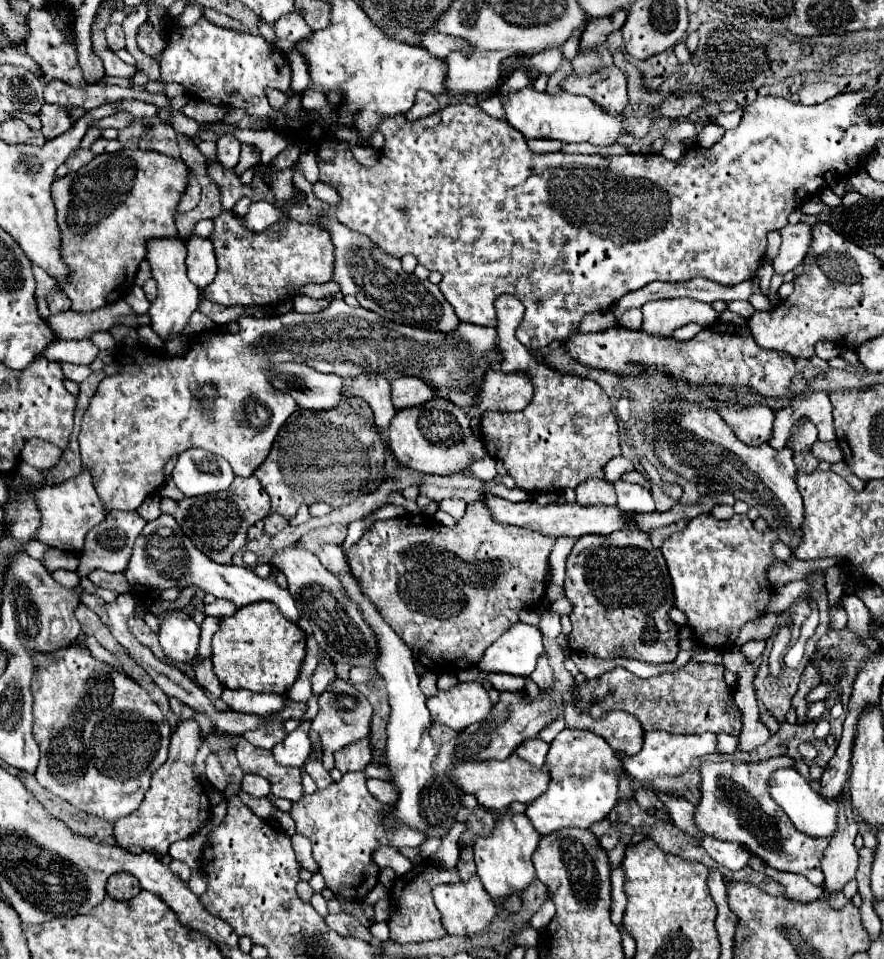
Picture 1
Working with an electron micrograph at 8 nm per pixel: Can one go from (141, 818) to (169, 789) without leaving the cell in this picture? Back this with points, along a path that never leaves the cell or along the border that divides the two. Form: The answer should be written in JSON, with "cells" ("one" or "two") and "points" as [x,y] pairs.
{"cells":"one","points":[[148,807]]}

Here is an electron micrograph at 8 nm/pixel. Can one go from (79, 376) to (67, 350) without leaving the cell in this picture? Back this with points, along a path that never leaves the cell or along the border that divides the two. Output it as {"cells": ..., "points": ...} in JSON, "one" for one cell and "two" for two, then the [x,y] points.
{"cells":"two","points":[[59,362],[68,362],[73,363],[74,365],[90,366]]}

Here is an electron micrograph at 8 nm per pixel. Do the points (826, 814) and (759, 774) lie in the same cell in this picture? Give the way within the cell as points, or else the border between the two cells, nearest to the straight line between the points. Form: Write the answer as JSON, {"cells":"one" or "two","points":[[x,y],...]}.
{"cells":"two","points":[[796,768],[778,769],[775,773],[772,773],[768,783],[772,799],[782,807],[784,813],[788,815],[789,820],[792,821],[796,828]]}

